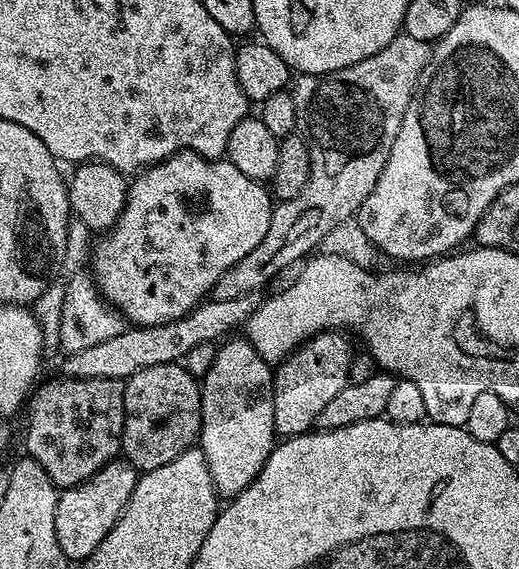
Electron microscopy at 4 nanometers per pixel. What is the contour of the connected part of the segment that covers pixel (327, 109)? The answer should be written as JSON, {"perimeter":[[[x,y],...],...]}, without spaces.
{"perimeter":[[[402,31],[383,51],[375,51],[371,59],[363,59],[339,71],[307,73],[296,78],[297,86],[295,81],[291,92],[295,99],[297,129],[309,148],[309,181],[295,199],[274,204],[271,227],[267,227],[263,243],[259,243],[251,255],[243,255],[235,267],[223,271],[213,288],[212,300],[256,294],[276,273],[308,258],[336,225],[356,214],[363,199],[367,199],[367,195],[375,191],[375,183],[379,183],[387,155],[391,155],[391,143],[395,143],[395,135],[399,135],[403,115],[417,93],[419,75],[423,67],[427,67],[430,52],[430,42],[411,39],[411,35]]]}

